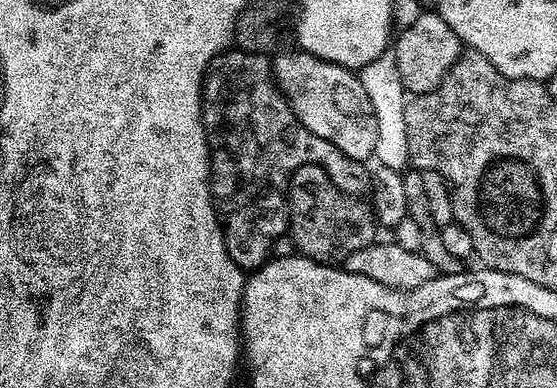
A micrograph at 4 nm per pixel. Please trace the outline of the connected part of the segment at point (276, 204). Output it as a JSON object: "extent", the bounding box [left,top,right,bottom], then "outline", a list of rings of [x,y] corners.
{"extent":[202,49,371,272],"outline":[[[227,49],[210,61],[202,87],[202,123],[206,129],[206,142],[210,145],[210,194],[214,198],[214,211],[222,225],[222,235],[228,256],[243,272],[253,272],[269,262],[274,242],[284,232],[284,219],[288,214],[286,188],[296,168],[316,164],[345,194],[361,195],[370,189],[371,171],[367,163],[344,156],[336,144],[308,132],[292,112],[286,98],[274,84],[272,62],[265,53],[250,54],[247,50]]]}

